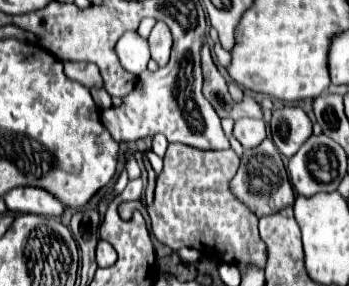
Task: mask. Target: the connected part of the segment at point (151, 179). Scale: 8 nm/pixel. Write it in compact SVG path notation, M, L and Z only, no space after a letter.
M145 154L143 155L143 162L147 171L147 184L145 187L145 201L148 205L152 204L154 200L154 191L156 186L156 174L151 167L150 162L146 158Z

